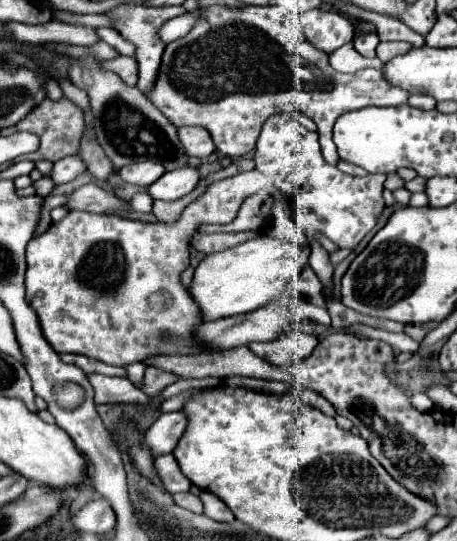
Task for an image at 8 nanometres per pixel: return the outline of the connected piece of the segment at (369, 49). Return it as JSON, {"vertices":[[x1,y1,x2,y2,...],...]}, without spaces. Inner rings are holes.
{"vertices":[[365,34,365,36,357,36,355,38,355,50,365,56,365,58,375,58,375,48,379,44,379,38,375,34]]}

